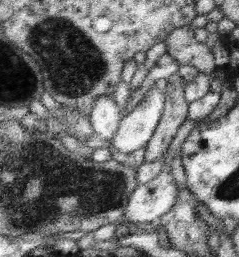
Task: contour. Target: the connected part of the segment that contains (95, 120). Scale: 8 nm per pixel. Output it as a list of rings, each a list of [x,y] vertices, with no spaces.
[[[101,94],[95,98],[89,121],[97,138],[110,141],[117,132],[122,115],[121,108],[113,100],[114,94]]]

